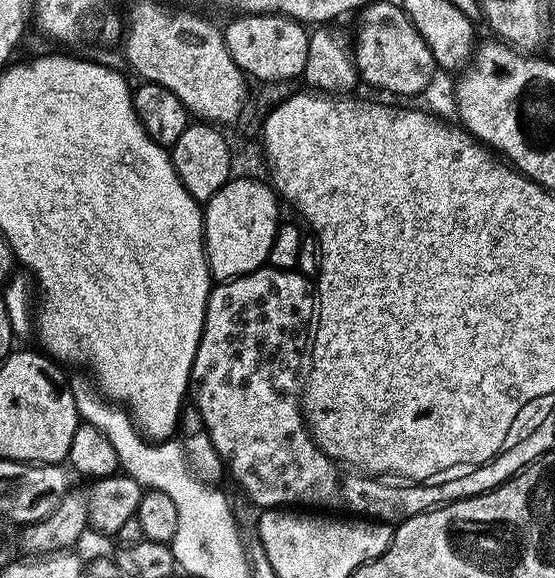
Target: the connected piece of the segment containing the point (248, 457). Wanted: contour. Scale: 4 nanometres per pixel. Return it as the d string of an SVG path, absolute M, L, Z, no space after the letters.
M308 234L302 242L298 271L283 272L265 266L248 276L239 276L237 280L217 283L208 299L204 333L192 371L194 400L196 396L200 416L204 419L203 431L214 442L227 471L244 487L241 489L248 499L253 500L261 510L319 510L324 514L347 514L352 518L367 518L399 526L410 518L418 518L418 514L431 512L456 500L468 500L471 496L493 492L501 484L507 484L513 476L519 476L524 471L524 460L520 460L520 456L532 456L532 452L516 452L513 449L504 460L476 473L472 480L464 480L464 484L448 482L448 488L420 488L420 492L416 492L411 486L395 488L392 485L395 483L345 470L317 446L302 407L300 380L309 379L312 366L310 350L314 345L320 348L320 337L316 331L318 326L324 328L317 285L313 281L311 284L304 276L319 277L323 265L320 238Z

